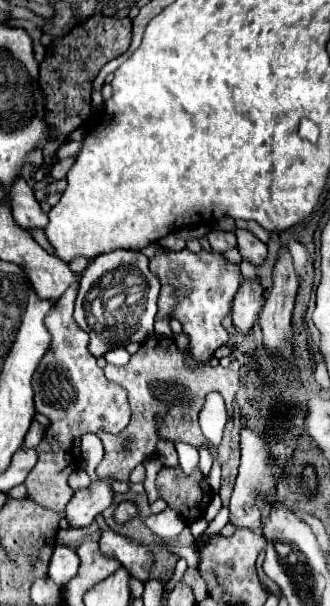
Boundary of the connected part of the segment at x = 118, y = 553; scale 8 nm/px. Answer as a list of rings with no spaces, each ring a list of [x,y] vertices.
[[[101,514],[95,518],[95,522],[101,529],[101,539],[99,539],[101,553],[107,555],[107,557],[117,559],[121,565],[127,567],[127,571],[131,571],[133,577],[137,577],[141,581],[149,579],[151,557],[149,557],[147,549],[141,543],[135,543],[135,541],[131,541],[127,537],[111,533],[111,529],[107,527]]]

